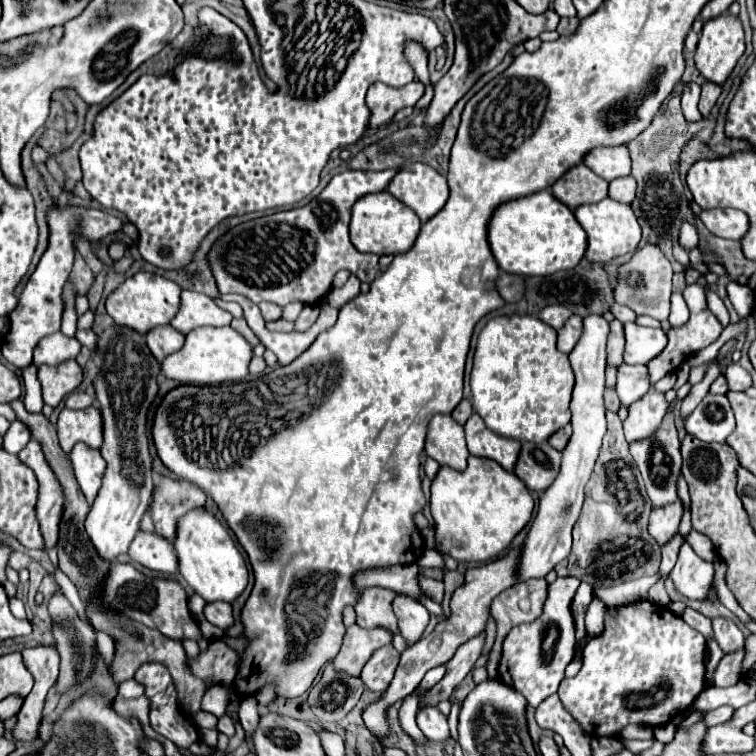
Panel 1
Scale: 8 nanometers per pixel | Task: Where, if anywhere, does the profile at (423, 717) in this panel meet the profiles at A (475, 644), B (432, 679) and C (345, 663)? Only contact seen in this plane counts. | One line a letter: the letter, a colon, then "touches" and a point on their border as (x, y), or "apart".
A: touches (428, 705)
B: apart
C: apart

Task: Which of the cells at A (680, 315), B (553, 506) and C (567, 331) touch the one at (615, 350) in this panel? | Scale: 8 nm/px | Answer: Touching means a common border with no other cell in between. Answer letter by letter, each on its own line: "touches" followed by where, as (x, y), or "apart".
A: apart
B: touches (606, 342)
C: apart

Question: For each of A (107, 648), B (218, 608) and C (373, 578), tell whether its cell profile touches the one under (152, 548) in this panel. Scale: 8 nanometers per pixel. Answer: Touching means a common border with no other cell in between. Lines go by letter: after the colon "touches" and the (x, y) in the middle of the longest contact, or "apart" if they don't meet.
A: apart
B: apart
C: apart

